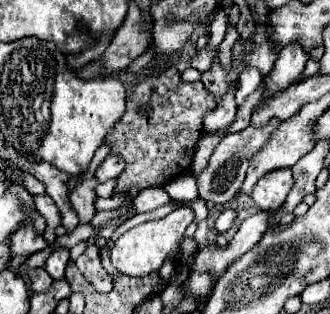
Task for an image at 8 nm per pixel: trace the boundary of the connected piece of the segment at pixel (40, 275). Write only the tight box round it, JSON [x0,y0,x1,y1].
[19,266,53,292]

